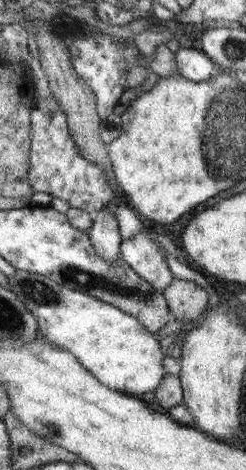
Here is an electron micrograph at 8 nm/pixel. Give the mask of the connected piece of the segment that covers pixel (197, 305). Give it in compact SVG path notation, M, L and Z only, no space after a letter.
M176 278L164 289L164 298L170 306L173 319L185 324L198 320L210 299L208 291L192 281Z

